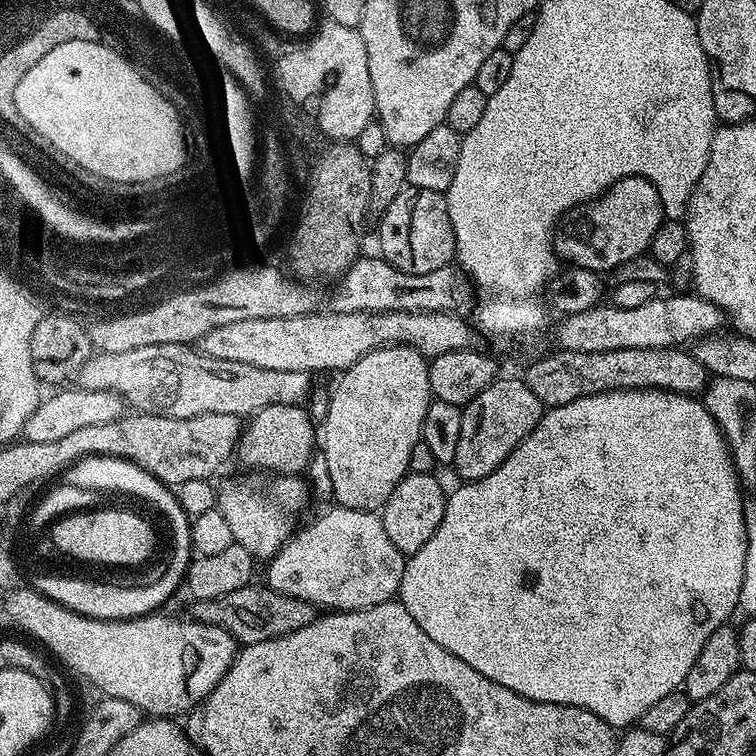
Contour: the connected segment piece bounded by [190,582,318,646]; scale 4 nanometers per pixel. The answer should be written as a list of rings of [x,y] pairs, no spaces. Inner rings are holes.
[[[259,582],[247,584],[242,586],[242,590],[222,594],[222,598],[195,601],[191,605],[193,607],[190,612],[191,619],[225,628],[240,646],[285,636],[294,630],[302,630],[310,626],[310,622],[316,620],[318,609],[315,604],[306,602],[302,598],[290,598],[286,594],[278,594],[274,589],[263,583],[260,584]]]

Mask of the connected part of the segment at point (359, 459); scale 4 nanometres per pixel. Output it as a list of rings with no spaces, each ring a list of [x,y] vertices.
[[[385,344],[382,348],[375,348],[370,354],[358,358],[349,368],[343,369],[339,373],[340,381],[336,384],[336,389],[331,389],[328,397],[328,409],[324,419],[318,428],[318,448],[326,458],[326,466],[330,469],[330,482],[334,482],[334,500],[341,508],[353,508],[354,510],[366,510],[376,512],[383,509],[384,503],[394,494],[394,486],[402,482],[402,478],[409,473],[410,453],[414,451],[414,446],[421,443],[420,431],[422,422],[426,418],[426,410],[431,406],[434,399],[430,390],[430,374],[428,373],[428,360],[419,350],[410,344]]]

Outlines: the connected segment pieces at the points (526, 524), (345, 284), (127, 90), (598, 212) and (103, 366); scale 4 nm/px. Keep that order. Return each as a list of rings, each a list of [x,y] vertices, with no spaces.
[[[623,388],[613,392],[603,392],[602,394],[590,394],[589,396],[579,396],[574,402],[566,402],[557,408],[549,408],[540,417],[538,426],[526,437],[515,450],[486,478],[464,482],[447,493],[446,510],[442,514],[442,522],[438,522],[438,530],[434,530],[434,535],[430,537],[430,542],[422,546],[422,550],[411,553],[404,561],[404,573],[398,599],[400,603],[410,610],[410,615],[414,617],[414,622],[422,626],[442,650],[450,650],[466,666],[474,666],[478,674],[486,674],[490,682],[498,682],[498,686],[506,686],[506,690],[514,690],[514,694],[522,694],[522,698],[530,698],[534,702],[550,702],[551,704],[565,704],[566,706],[578,706],[582,710],[590,710],[590,714],[598,714],[602,722],[606,722],[614,730],[624,730],[629,726],[635,725],[666,694],[677,691],[683,685],[686,674],[690,674],[690,666],[694,666],[694,661],[702,651],[702,646],[706,646],[706,638],[714,634],[714,630],[725,627],[732,616],[732,611],[740,608],[740,591],[742,590],[742,578],[746,570],[746,546],[748,545],[748,535],[746,534],[746,522],[743,521],[743,502],[744,496],[740,489],[739,478],[736,476],[735,466],[732,464],[731,454],[728,452],[727,442],[720,432],[719,424],[711,416],[710,410],[704,407],[703,399],[696,396],[683,396],[677,392],[663,392],[657,388]]]
[[[364,254],[339,277],[339,284],[331,304],[337,312],[455,312],[467,317],[474,308],[474,285],[459,266],[430,270],[430,274],[406,274],[379,254]]]
[[[62,42],[32,62],[16,87],[16,114],[21,115],[59,155],[72,160],[77,167],[90,166],[91,174],[101,173],[104,179],[122,180],[124,172],[152,172],[164,168],[164,164],[180,164],[180,149],[186,146],[186,132],[178,112],[172,109],[173,101],[160,100],[156,92],[147,91],[139,73],[124,68],[128,60],[116,48],[117,53],[107,46],[104,42]]]
[[[627,176],[610,186],[600,196],[572,208],[560,219],[552,245],[557,257],[569,265],[611,274],[622,262],[645,255],[652,247],[654,234],[664,223],[662,198],[646,178]]]
[[[192,344],[138,346],[138,350],[126,350],[122,354],[102,352],[86,361],[84,368],[78,373],[78,380],[91,392],[115,392],[127,403],[129,400],[136,407],[133,409],[139,413],[170,418],[194,418],[202,414],[234,414],[248,418],[253,412],[266,406],[303,405],[314,388],[313,377],[302,370],[264,370],[262,366],[250,366],[247,362],[210,358]]]

